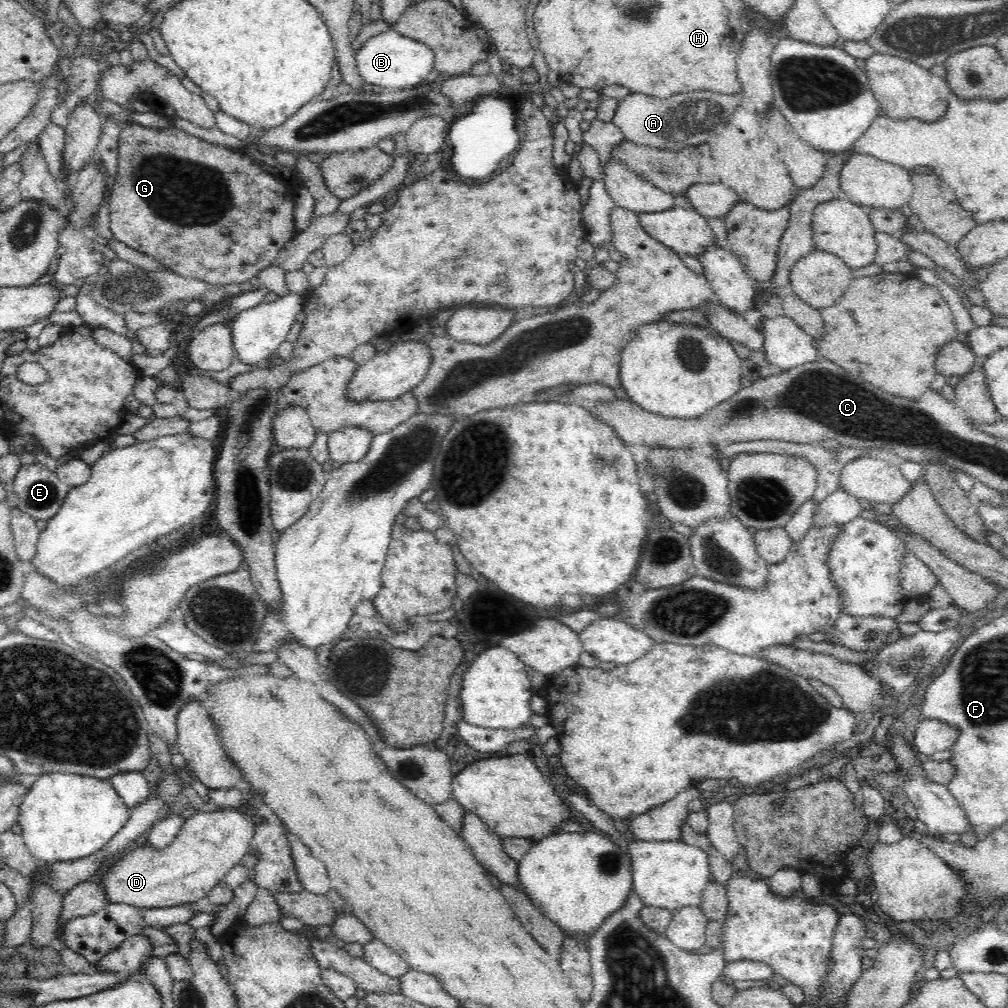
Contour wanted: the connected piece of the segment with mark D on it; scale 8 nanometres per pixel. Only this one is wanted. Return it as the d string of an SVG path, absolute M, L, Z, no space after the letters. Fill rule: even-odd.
M222 807L221 811L204 812L198 811L194 815L185 819L184 824L181 826L180 832L177 837L172 841L172 844L168 848L156 849L149 844L144 844L140 848L126 852L116 864L113 866L106 866L106 872L102 874L100 878L102 887L104 887L104 893L108 903L124 903L130 904L137 908L171 908L174 906L181 906L184 904L195 903L199 898L206 897L218 884L220 880L225 878L225 875L230 872L231 868L240 864L242 857L250 852L252 848L252 842L255 833L256 824L251 821L251 810L249 808L228 808Z

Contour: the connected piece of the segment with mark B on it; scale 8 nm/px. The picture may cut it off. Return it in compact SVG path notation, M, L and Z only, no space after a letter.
M392 29L364 42L356 52L356 65L368 84L382 86L385 90L414 87L423 84L433 69L434 51L422 41L402 36Z

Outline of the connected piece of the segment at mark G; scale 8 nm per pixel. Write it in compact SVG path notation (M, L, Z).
M132 123L124 126L119 136L118 147L118 172L114 180L114 185L111 188L109 201L109 228L113 232L114 238L124 242L130 248L143 251L144 254L152 256L171 270L185 276L186 278L197 278L208 284L246 284L252 276L256 276L263 268L272 265L272 260L278 256L278 253L288 240L295 237L295 214L294 200L296 193L290 185L284 182L283 179L266 172L264 168L258 166L256 161L248 157L246 153L240 152L232 148L222 145L209 143L203 138L187 133L184 129L178 126L165 128L164 130L156 128L148 128L140 124Z

